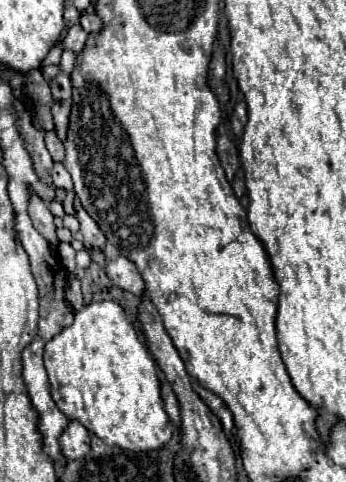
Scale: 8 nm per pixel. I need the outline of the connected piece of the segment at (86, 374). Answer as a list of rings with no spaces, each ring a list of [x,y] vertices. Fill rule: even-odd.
[[[102,300],[78,310],[74,314],[74,322],[46,344],[44,364],[50,378],[50,394],[56,406],[68,418],[82,422],[100,440],[106,440],[106,444],[132,452],[146,452],[162,448],[172,438],[174,424],[162,406],[156,364],[148,350],[140,344],[134,324],[126,318],[126,312],[118,302]]]

